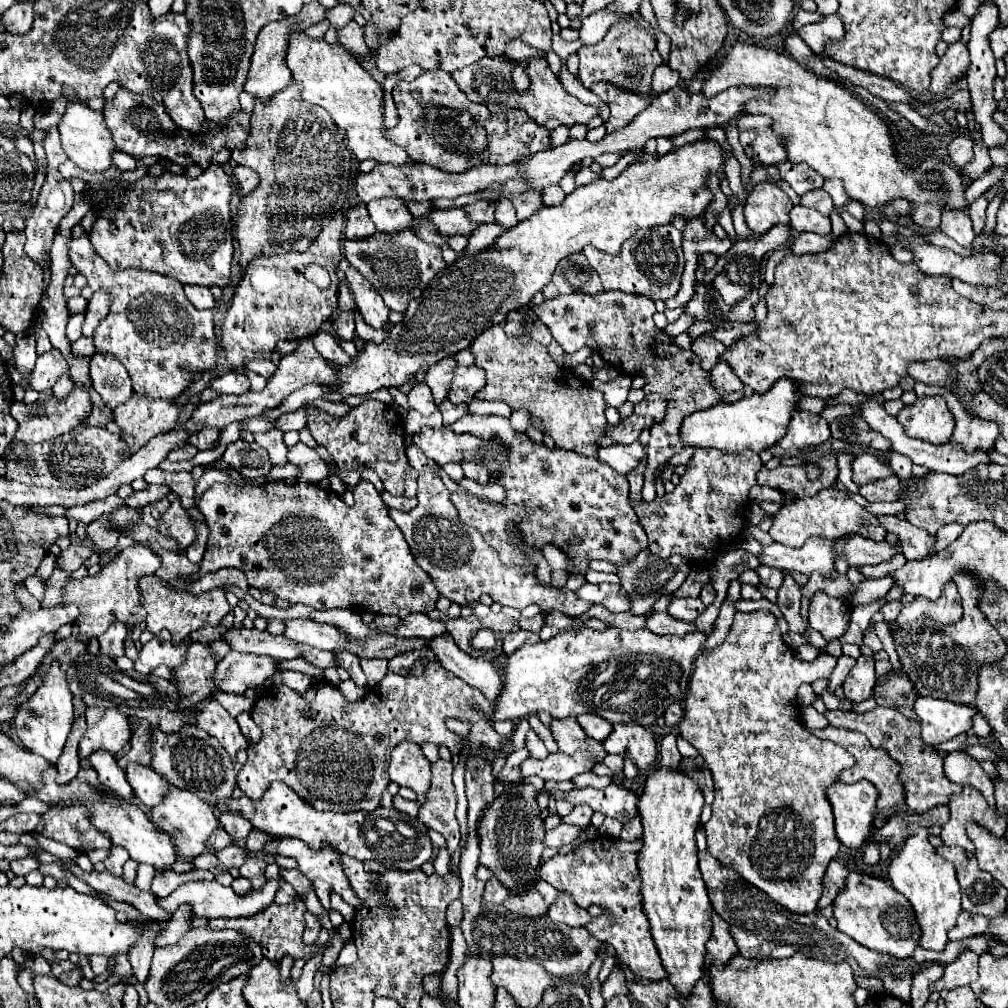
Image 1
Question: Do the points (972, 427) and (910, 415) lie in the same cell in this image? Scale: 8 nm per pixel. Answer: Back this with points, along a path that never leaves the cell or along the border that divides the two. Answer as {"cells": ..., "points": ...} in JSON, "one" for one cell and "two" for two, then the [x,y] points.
{"cells":"two","points":[[918,398],[923,398],[923,396],[943,396],[945,398],[948,408],[950,408],[955,417],[954,432],[948,443]]}

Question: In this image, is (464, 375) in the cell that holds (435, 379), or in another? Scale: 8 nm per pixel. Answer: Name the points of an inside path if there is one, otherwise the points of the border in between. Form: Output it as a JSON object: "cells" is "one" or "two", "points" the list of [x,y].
{"cells":"two","points":[[446,397],[446,395],[448,394],[448,389],[451,389],[451,382],[455,379],[455,370],[458,365]]}

